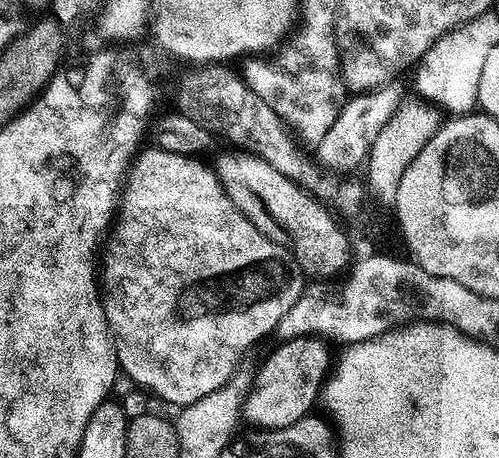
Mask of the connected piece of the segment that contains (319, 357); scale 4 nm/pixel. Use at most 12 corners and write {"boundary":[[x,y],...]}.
{"boundary":[[323,337],[289,338],[255,371],[243,421],[308,416],[330,374]]}

